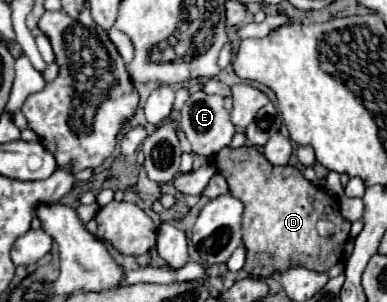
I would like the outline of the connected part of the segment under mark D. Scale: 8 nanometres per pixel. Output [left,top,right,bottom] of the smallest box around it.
[213,146,349,278]

